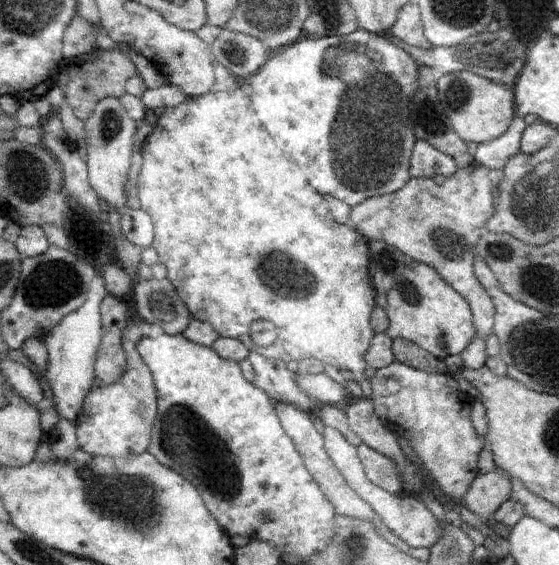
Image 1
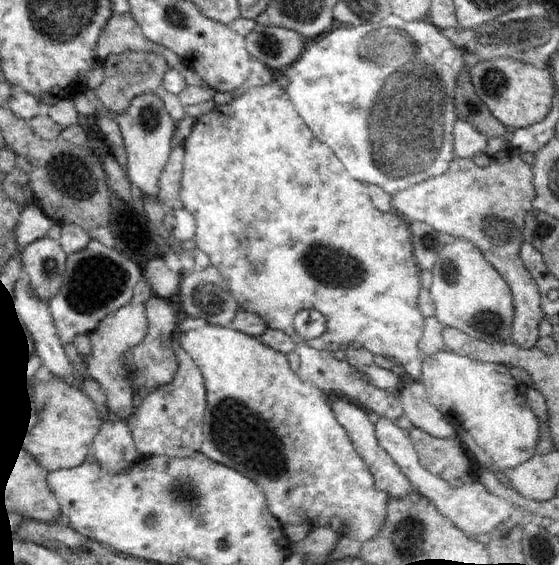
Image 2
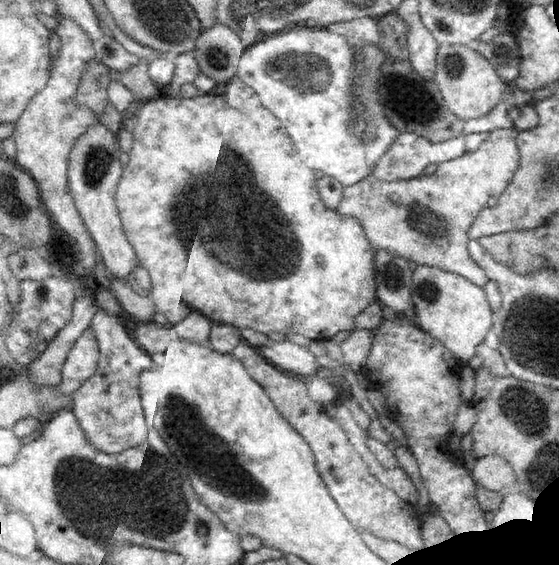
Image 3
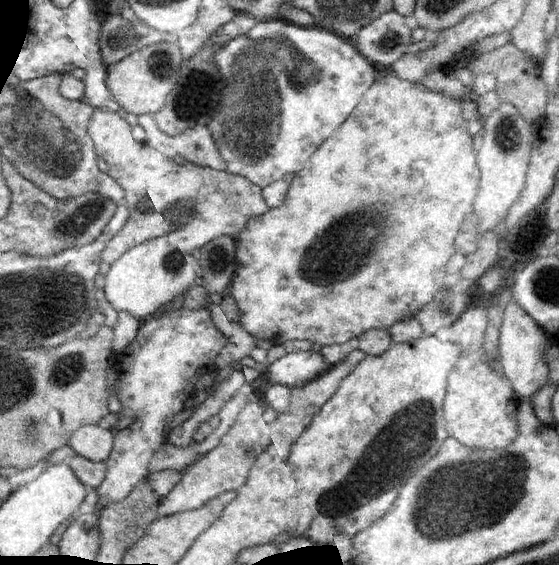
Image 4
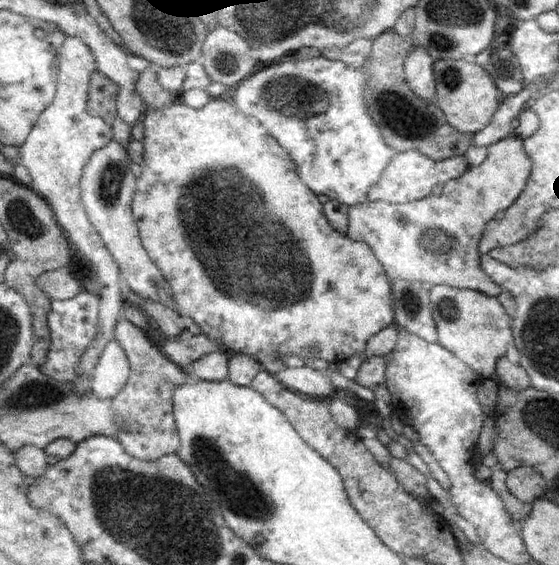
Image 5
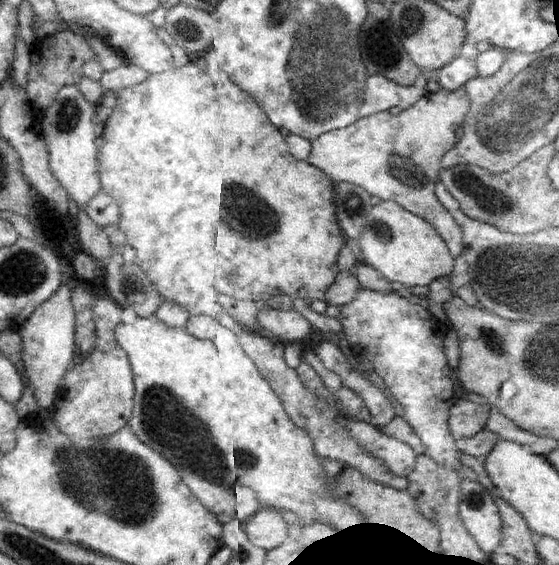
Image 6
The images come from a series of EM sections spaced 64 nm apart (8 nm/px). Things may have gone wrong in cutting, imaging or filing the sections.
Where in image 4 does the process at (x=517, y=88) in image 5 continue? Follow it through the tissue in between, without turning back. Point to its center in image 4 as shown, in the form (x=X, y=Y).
(x=118, y=38)

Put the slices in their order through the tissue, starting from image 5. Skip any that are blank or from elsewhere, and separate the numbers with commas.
5, 3, 4, 6, 1, 2

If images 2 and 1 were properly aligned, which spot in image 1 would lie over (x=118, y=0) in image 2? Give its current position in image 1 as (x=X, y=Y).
(x=88, y=1)

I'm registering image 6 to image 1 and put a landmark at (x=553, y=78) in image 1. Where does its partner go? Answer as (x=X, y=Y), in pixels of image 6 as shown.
(x=508, y=3)

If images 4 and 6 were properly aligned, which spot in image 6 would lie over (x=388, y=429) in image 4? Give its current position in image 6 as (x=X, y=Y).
(x=187, y=416)

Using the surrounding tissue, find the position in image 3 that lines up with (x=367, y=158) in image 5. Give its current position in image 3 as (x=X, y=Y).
(x=362, y=137)

